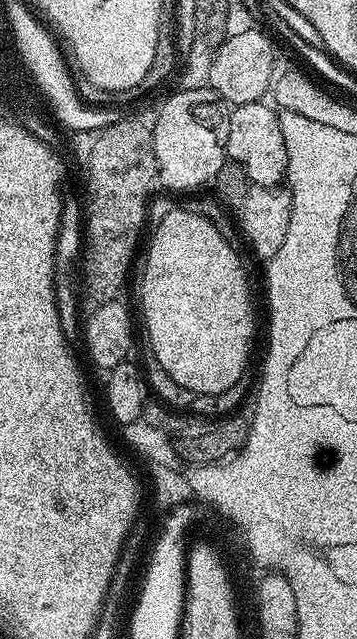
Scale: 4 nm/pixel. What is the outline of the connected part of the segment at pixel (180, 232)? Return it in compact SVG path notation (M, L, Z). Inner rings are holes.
M182 208L179 214L170 210L159 220L146 250L146 267L142 270L142 322L150 341L149 353L183 391L192 394L224 392L248 370L250 345L254 342L254 306L250 303L246 270L230 245L231 239L221 237L208 219Z

